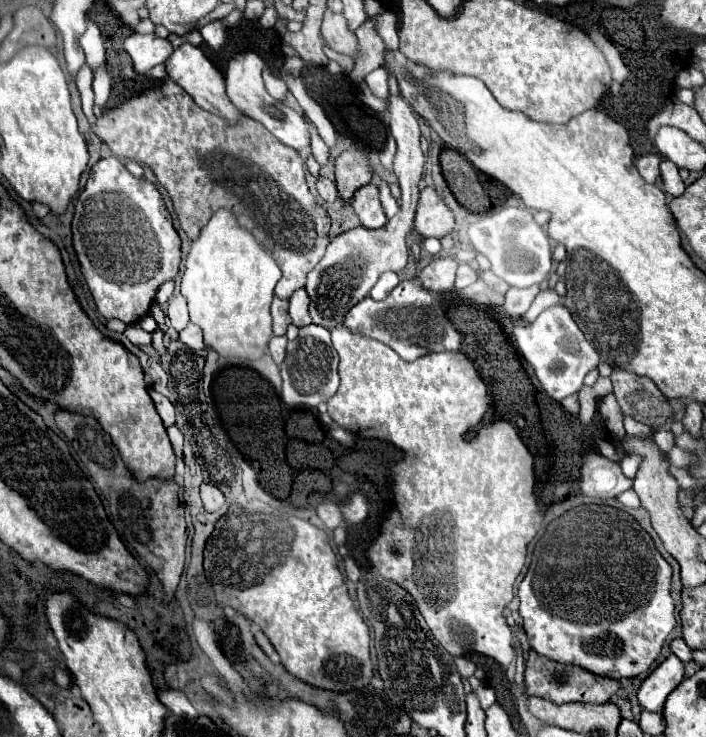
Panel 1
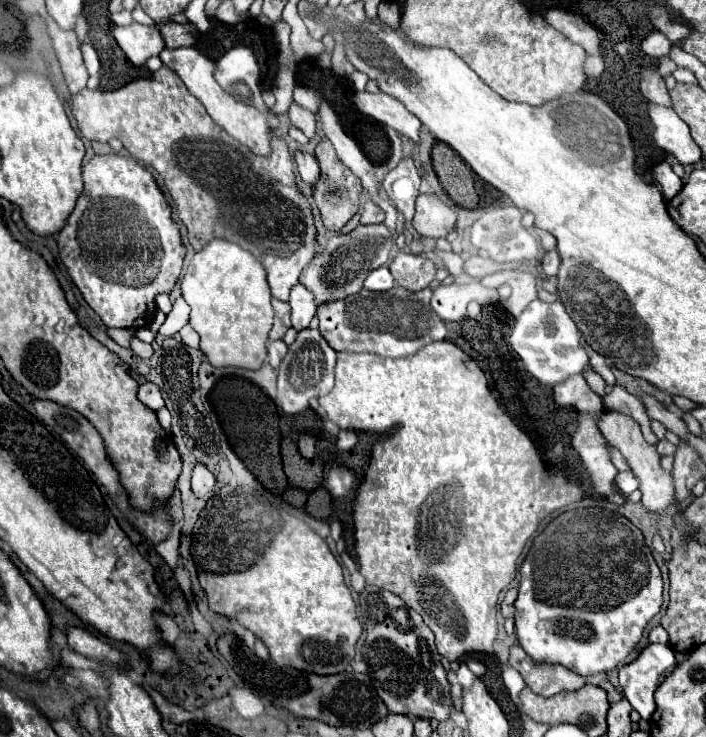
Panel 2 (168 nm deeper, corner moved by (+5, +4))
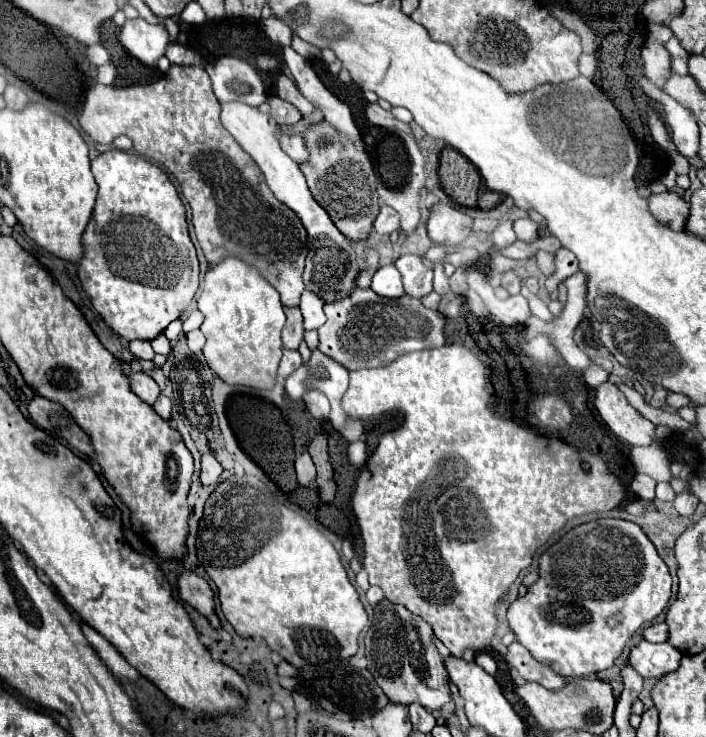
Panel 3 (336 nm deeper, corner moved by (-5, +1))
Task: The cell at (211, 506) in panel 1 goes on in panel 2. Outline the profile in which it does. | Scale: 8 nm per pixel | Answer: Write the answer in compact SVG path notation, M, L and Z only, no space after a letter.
M197 464L195 470L193 470L193 478L191 478L191 488L195 492L197 498L205 498L213 492L215 488L215 476L203 466L203 464Z

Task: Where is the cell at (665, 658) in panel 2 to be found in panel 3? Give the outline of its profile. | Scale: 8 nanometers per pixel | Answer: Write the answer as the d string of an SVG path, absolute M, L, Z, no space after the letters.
M641 639L629 655L629 663L643 679L657 679L679 667L681 653L669 643L649 643Z

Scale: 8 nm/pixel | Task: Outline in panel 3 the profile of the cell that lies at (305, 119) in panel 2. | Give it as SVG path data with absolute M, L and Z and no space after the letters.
M279 75L277 79L277 95L289 103L293 103L303 115L309 115L313 111L313 105L299 93L299 89L295 87L295 83L287 77L287 75Z

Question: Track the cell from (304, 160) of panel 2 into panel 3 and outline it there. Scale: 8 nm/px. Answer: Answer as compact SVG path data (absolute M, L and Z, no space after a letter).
M279 133L279 143L281 143L281 147L283 147L283 151L293 159L293 161L297 161L297 163L303 163L303 161L307 161L307 149L305 149L305 145L303 145L303 139L301 139L301 135L287 135L287 133Z

